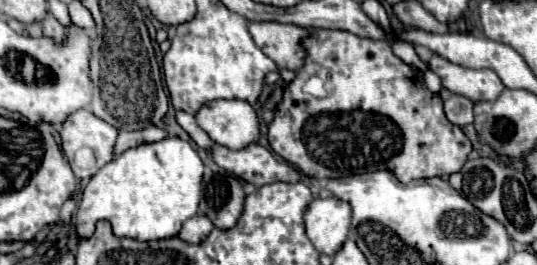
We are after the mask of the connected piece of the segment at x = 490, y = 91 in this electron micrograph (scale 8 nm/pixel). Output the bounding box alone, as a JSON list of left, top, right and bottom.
[428,55,504,103]

